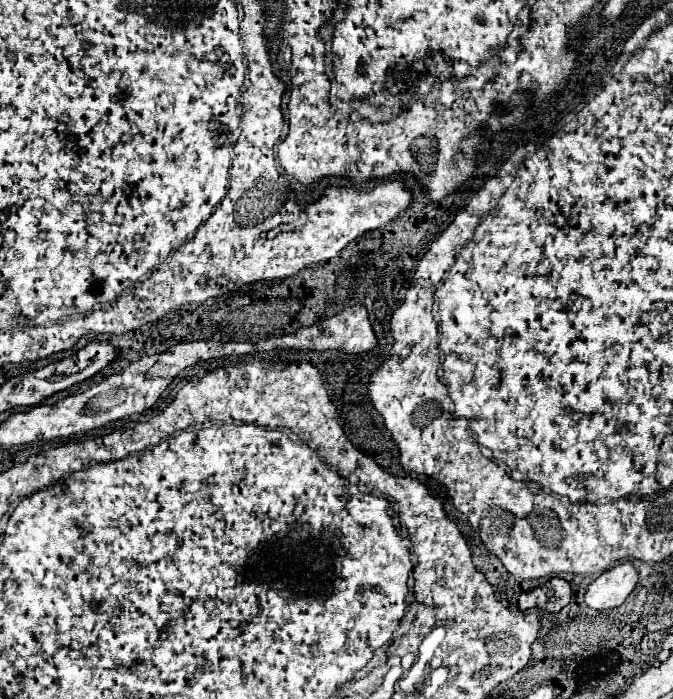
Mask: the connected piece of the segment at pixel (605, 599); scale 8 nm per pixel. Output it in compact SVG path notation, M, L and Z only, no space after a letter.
M631 561L619 563L613 569L599 575L585 593L585 603L591 609L615 609L619 607L637 585L637 569Z

